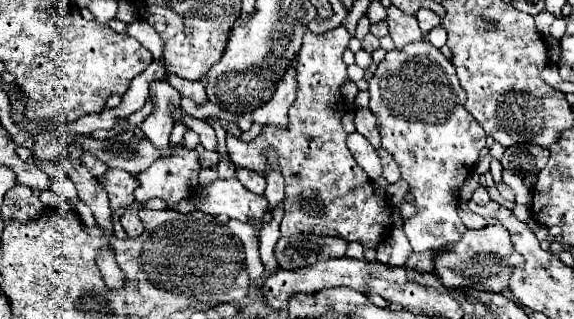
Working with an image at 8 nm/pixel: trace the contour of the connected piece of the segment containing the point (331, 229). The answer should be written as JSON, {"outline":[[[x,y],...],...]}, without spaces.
{"outline":[[[342,25],[320,35],[314,35],[310,30],[306,30],[302,49],[298,53],[298,65],[296,65],[296,79],[298,79],[298,91],[296,91],[296,101],[292,103],[288,117],[290,123],[286,129],[277,128],[273,125],[264,125],[262,135],[250,143],[242,143],[240,139],[228,135],[226,145],[230,159],[236,167],[246,167],[252,171],[258,171],[264,175],[266,171],[266,159],[264,151],[266,147],[274,147],[278,151],[278,161],[280,169],[286,181],[286,197],[284,197],[284,219],[280,223],[280,231],[284,237],[292,235],[338,235],[346,241],[358,241],[364,247],[376,247],[384,243],[390,237],[390,227],[392,227],[392,205],[388,203],[386,197],[374,195],[372,181],[368,175],[362,171],[362,167],[354,161],[350,149],[346,147],[346,131],[340,125],[340,119],[344,115],[344,99],[340,95],[340,87],[350,81],[346,73],[346,63],[342,61],[342,53],[346,51],[350,43],[350,35]]]}

